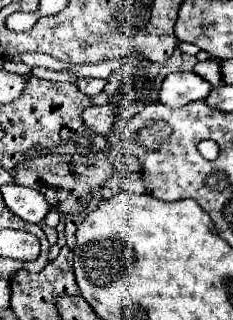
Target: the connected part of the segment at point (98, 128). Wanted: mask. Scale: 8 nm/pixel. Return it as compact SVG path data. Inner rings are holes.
M104 104L104 106L90 106L90 108L86 108L82 112L82 122L88 124L88 128L94 134L106 136L112 130L114 114L116 114L116 110L112 106L108 106L108 104Z

